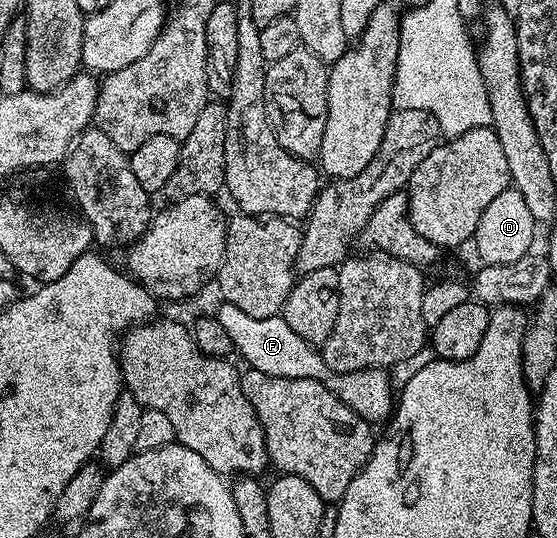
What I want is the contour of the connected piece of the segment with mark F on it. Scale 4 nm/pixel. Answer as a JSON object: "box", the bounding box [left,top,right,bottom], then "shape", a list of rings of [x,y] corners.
{"box":[217,302,330,381],"shape":[[[226,302],[220,303],[219,312],[217,311],[217,319],[221,322],[221,326],[225,329],[225,334],[229,334],[229,338],[233,342],[235,352],[243,355],[244,365],[247,368],[256,368],[265,374],[273,374],[277,378],[305,378],[306,380],[323,381],[323,372],[329,371],[330,367],[325,362],[322,351],[316,345],[305,342],[305,338],[301,338],[301,334],[296,334],[289,322],[283,320],[282,315],[270,316],[269,318],[253,318],[253,314],[245,314],[245,310],[233,306]]]}

